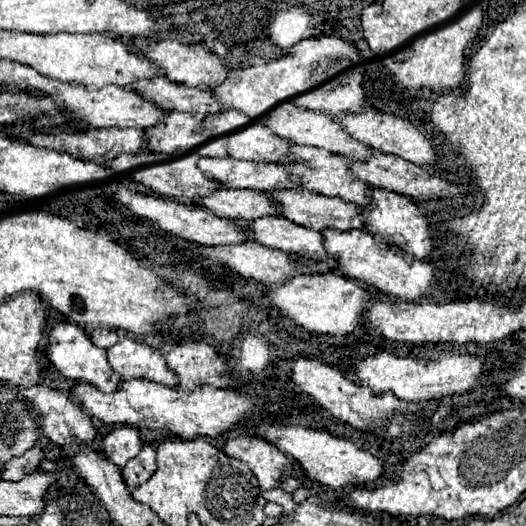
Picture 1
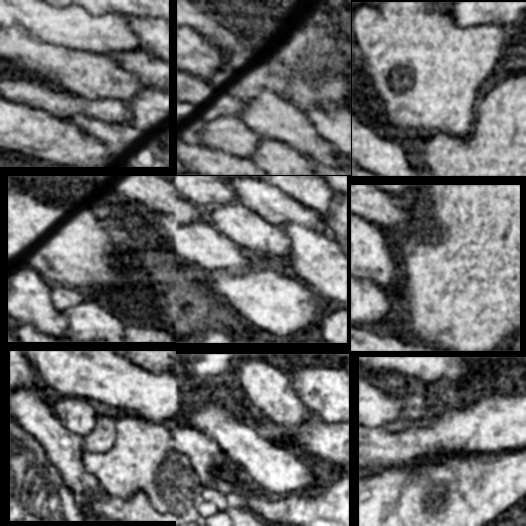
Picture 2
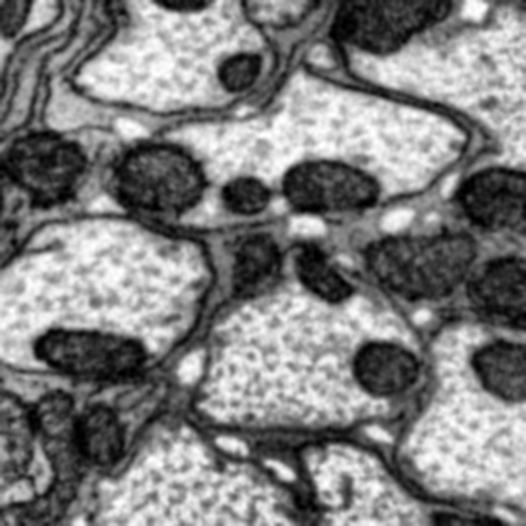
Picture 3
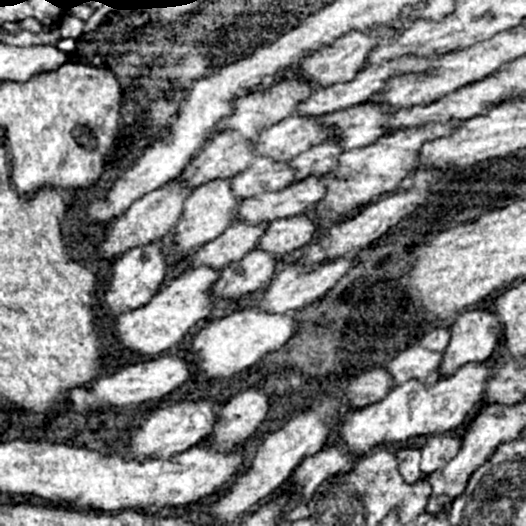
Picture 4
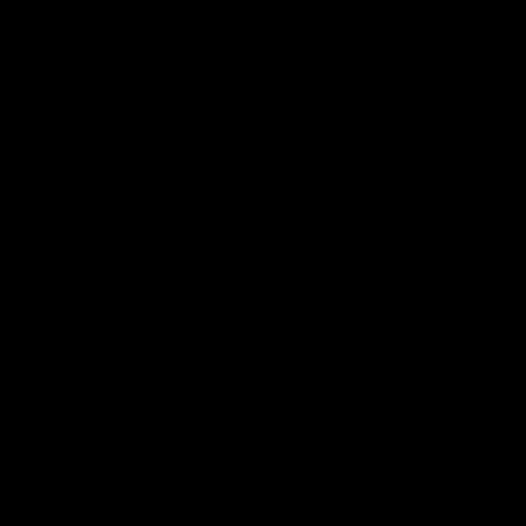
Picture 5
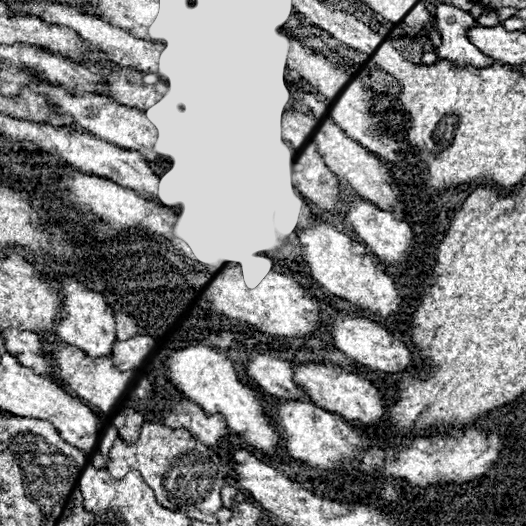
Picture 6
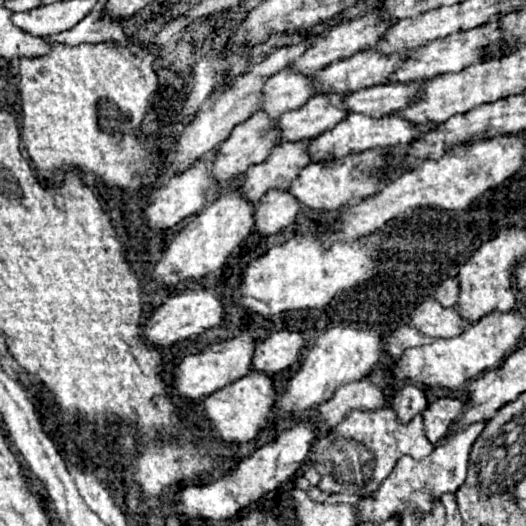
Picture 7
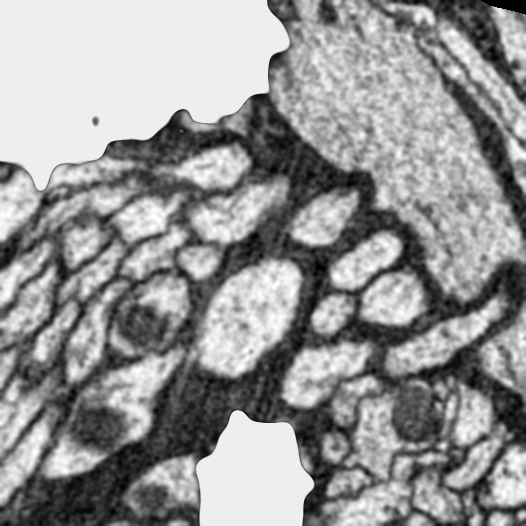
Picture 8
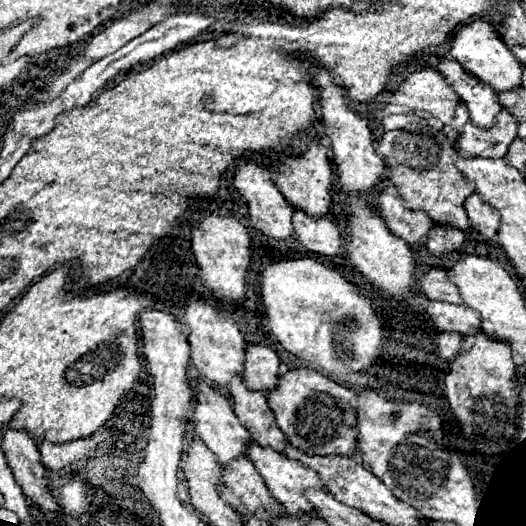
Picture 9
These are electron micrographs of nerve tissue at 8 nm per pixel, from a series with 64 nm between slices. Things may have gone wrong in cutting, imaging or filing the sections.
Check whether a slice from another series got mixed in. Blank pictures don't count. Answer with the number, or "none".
3

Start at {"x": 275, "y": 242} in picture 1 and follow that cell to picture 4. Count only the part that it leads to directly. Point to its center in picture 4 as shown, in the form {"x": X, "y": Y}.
{"x": 244, "y": 277}

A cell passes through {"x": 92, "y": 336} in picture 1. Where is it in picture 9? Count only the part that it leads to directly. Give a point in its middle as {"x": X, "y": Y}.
{"x": 448, "y": 343}

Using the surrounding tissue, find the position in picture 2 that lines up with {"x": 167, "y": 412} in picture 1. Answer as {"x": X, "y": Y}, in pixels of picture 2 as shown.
{"x": 131, "y": 394}

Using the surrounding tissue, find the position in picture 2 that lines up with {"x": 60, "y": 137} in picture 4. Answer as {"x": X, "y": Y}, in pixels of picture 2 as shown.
{"x": 422, "y": 84}

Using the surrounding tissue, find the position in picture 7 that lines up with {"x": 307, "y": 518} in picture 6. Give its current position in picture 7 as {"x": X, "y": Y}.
{"x": 235, "y": 500}

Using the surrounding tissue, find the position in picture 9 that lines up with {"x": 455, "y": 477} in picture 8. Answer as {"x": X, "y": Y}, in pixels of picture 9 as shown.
{"x": 478, "y": 107}

